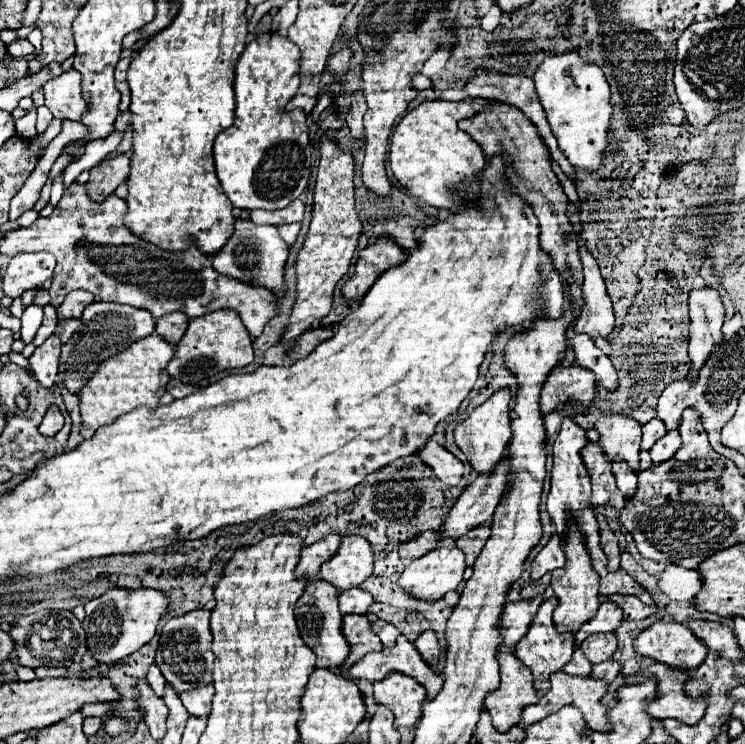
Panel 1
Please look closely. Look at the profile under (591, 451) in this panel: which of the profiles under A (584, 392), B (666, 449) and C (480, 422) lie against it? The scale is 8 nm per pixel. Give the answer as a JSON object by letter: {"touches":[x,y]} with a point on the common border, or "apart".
{"A":"apart","B":"apart","C":"apart"}

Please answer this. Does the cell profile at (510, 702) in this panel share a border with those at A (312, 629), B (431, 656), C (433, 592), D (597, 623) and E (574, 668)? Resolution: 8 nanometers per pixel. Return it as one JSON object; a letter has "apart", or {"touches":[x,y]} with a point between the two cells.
{"A":"apart","B":"apart","C":"apart","D":"apart","E":"apart"}

